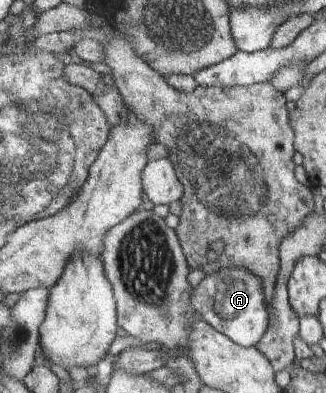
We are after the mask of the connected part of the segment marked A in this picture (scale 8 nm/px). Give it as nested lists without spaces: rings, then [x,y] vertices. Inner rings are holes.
[[[230,264],[227,272],[216,272],[214,276],[202,279],[193,291],[193,303],[202,320],[247,348],[257,346],[269,328],[270,313],[263,282],[259,276],[236,265]]]

